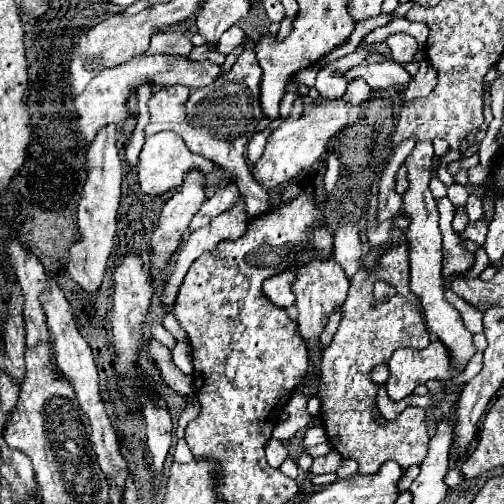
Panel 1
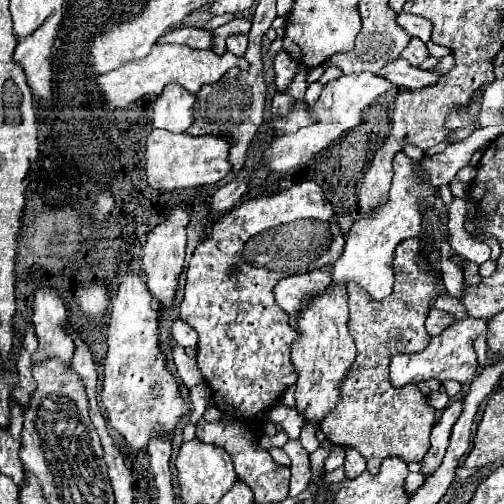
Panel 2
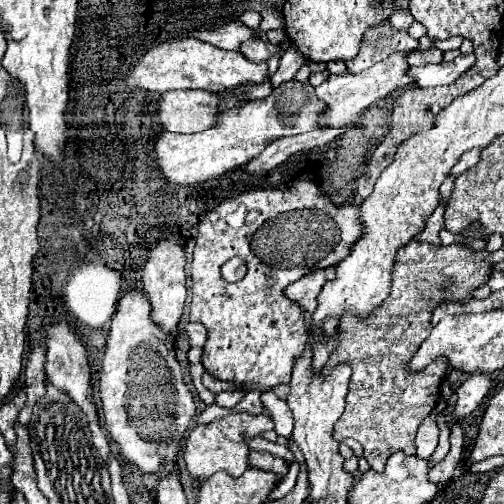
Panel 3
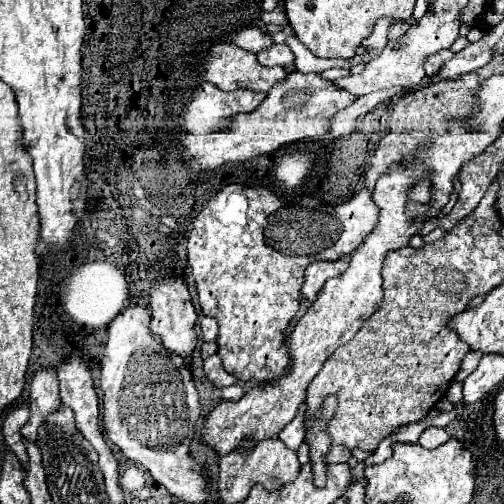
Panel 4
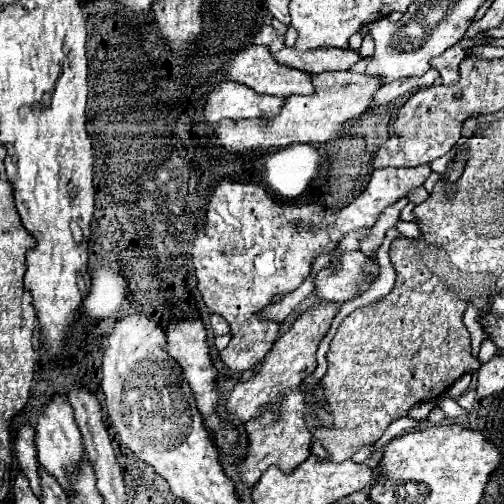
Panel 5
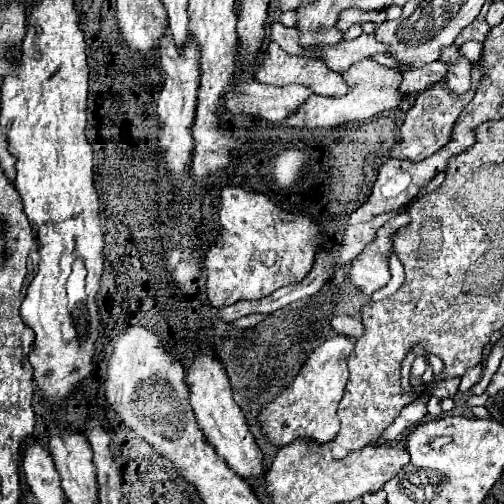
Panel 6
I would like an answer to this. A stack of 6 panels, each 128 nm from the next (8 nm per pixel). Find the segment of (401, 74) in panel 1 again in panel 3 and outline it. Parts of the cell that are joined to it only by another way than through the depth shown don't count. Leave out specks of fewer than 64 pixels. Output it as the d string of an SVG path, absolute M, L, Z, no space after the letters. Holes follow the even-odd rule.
M458 56L452 62L442 62L442 64L428 64L428 66L418 66L418 68L408 68L408 76L416 82L420 88L428 86L442 86L442 84L452 84L460 74L464 74L472 64L476 56Z

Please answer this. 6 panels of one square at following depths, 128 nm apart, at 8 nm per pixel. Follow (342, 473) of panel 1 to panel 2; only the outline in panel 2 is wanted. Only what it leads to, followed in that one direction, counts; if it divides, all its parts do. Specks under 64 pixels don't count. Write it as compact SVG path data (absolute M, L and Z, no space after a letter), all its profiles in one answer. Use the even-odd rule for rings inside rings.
M346 452L344 468L347 479L354 479L366 470L366 460L356 452Z

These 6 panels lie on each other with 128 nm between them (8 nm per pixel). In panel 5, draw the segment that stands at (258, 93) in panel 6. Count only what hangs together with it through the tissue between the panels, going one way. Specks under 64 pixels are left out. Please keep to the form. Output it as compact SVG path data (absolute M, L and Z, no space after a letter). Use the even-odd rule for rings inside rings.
M218 82L204 104L204 122L214 124L224 118L272 118L280 112L284 98L256 94L252 88L238 82Z

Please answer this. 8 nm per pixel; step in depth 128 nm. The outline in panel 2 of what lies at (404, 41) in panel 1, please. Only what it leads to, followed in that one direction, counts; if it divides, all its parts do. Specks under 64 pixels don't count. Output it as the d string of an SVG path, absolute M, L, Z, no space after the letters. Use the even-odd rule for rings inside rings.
M410 38L408 44L410 46L404 48L404 52L400 56L406 58L412 66L420 66L426 60L426 44L420 38Z

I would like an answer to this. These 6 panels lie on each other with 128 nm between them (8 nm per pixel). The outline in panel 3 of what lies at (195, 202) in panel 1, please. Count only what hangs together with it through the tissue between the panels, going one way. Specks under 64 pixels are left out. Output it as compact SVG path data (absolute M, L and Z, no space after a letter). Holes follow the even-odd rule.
M166 236L162 238L158 244L154 244L148 252L146 264L144 264L144 290L150 298L152 304L152 320L164 330L174 334L180 316L184 312L184 302L186 302L186 274L184 274L184 266L186 266L186 256L184 256L184 246L182 240L178 236Z

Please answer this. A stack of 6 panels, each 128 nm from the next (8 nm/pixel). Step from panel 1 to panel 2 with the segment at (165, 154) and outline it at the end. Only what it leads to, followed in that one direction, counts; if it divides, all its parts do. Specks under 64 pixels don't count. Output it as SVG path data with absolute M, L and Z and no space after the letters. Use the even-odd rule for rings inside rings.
M152 130L146 142L146 182L150 188L160 192L210 186L220 182L230 172L228 162L228 140L222 136L186 136L164 130Z

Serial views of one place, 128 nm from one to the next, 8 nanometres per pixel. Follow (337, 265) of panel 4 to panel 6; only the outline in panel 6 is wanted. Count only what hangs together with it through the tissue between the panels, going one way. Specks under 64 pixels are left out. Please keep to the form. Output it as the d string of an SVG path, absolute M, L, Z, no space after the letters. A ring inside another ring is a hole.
M406 212L398 214L388 224L384 224L380 228L376 240L372 244L368 244L356 260L352 260L350 282L364 296L372 296L376 290L380 290L388 284L388 280L390 280L388 254L392 250L392 232L396 232L404 224L408 224Z

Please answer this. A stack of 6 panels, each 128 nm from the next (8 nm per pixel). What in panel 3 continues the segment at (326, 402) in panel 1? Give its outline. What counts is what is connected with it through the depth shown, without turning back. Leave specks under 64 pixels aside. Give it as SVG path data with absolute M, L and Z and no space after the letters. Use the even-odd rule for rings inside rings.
M408 242L396 254L392 270L392 292L372 312L360 320L360 316L344 316L344 340L340 340L336 352L332 352L324 372L330 372L336 362L352 364L350 392L346 396L346 410L334 426L334 438L354 438L364 448L364 458L376 472L384 470L390 454L402 450L404 454L416 454L414 438L422 420L434 410L440 384L448 372L446 362L438 360L422 372L408 372L406 364L416 354L420 344L430 334L432 308L442 300L468 302L472 290L484 286L492 266L488 252L472 252L464 244L430 246L422 242Z

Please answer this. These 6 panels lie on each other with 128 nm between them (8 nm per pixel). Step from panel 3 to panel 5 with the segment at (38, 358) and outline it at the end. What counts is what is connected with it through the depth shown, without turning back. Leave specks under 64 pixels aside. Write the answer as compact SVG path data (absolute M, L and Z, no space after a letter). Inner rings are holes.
M54 394L44 404L44 412L36 420L36 452L38 452L38 462L60 482L64 490L70 490L70 480L74 474L68 472L68 468L76 468L80 464L84 446L82 446L82 434L74 422L74 410L68 398L62 394Z

